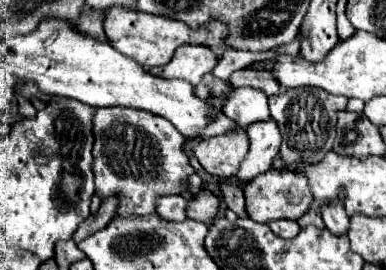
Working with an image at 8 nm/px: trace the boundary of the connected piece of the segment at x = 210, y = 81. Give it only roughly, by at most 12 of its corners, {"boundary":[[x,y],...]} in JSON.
{"boundary":[[206,74],[210,94],[224,96],[222,112],[242,128],[270,118],[258,88],[230,88]]}

